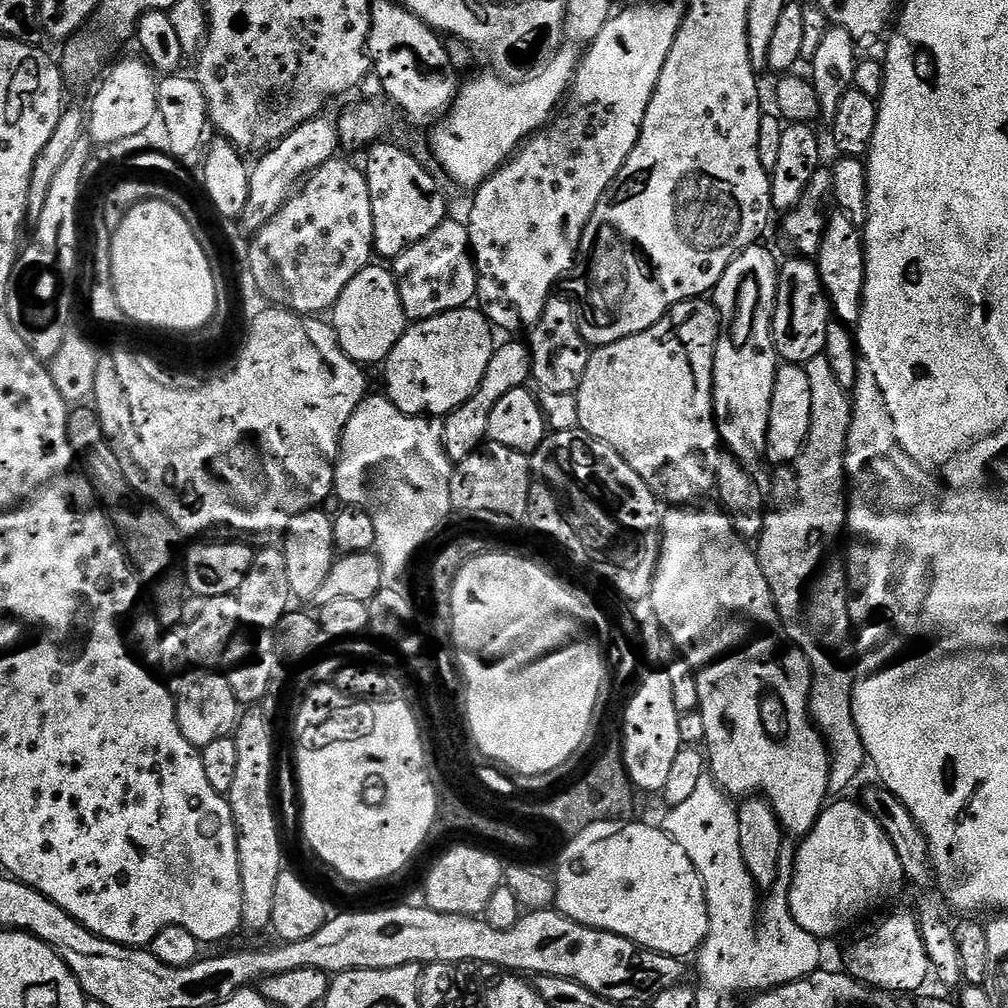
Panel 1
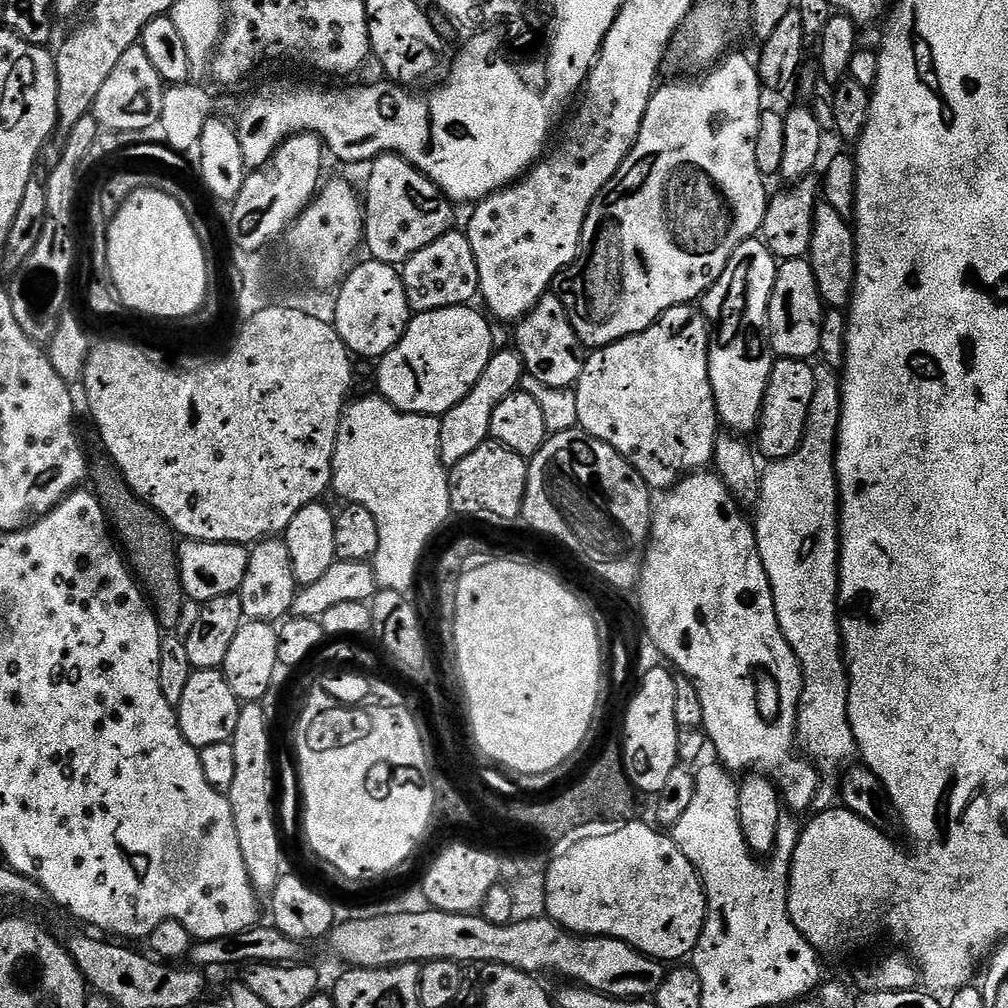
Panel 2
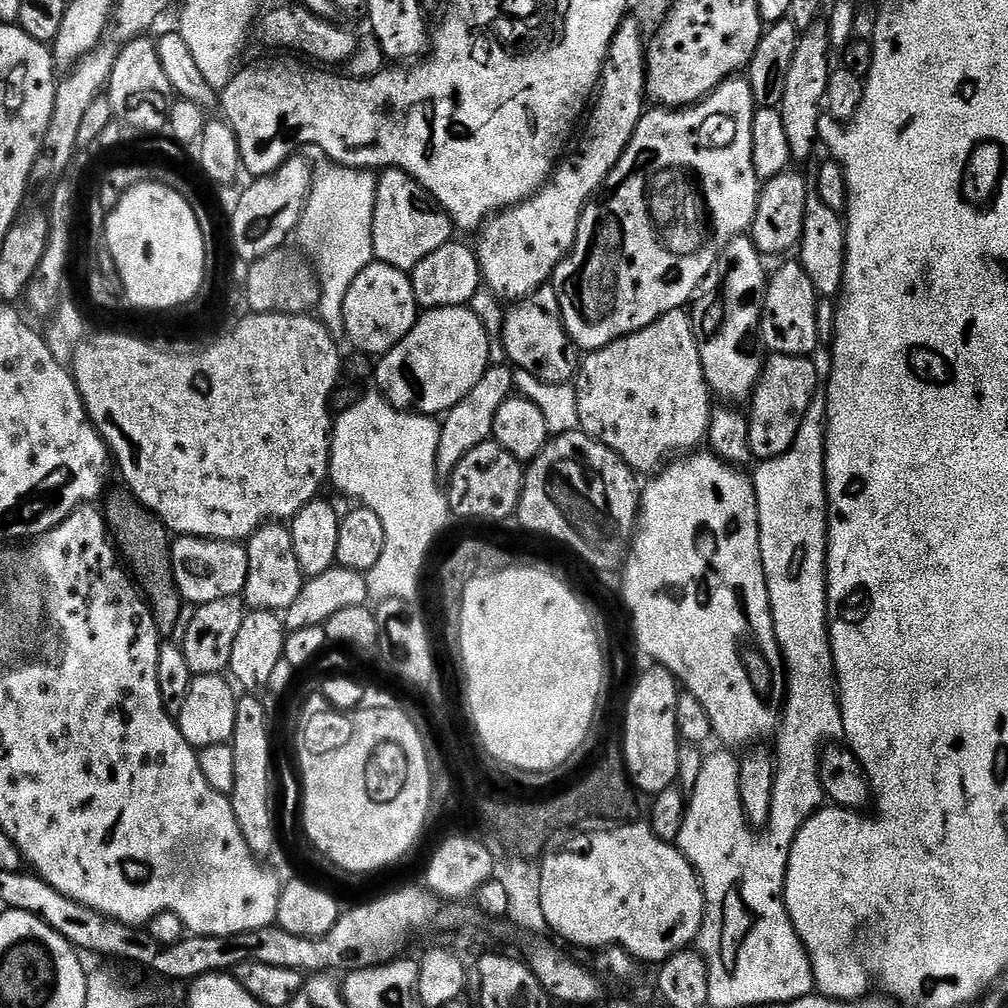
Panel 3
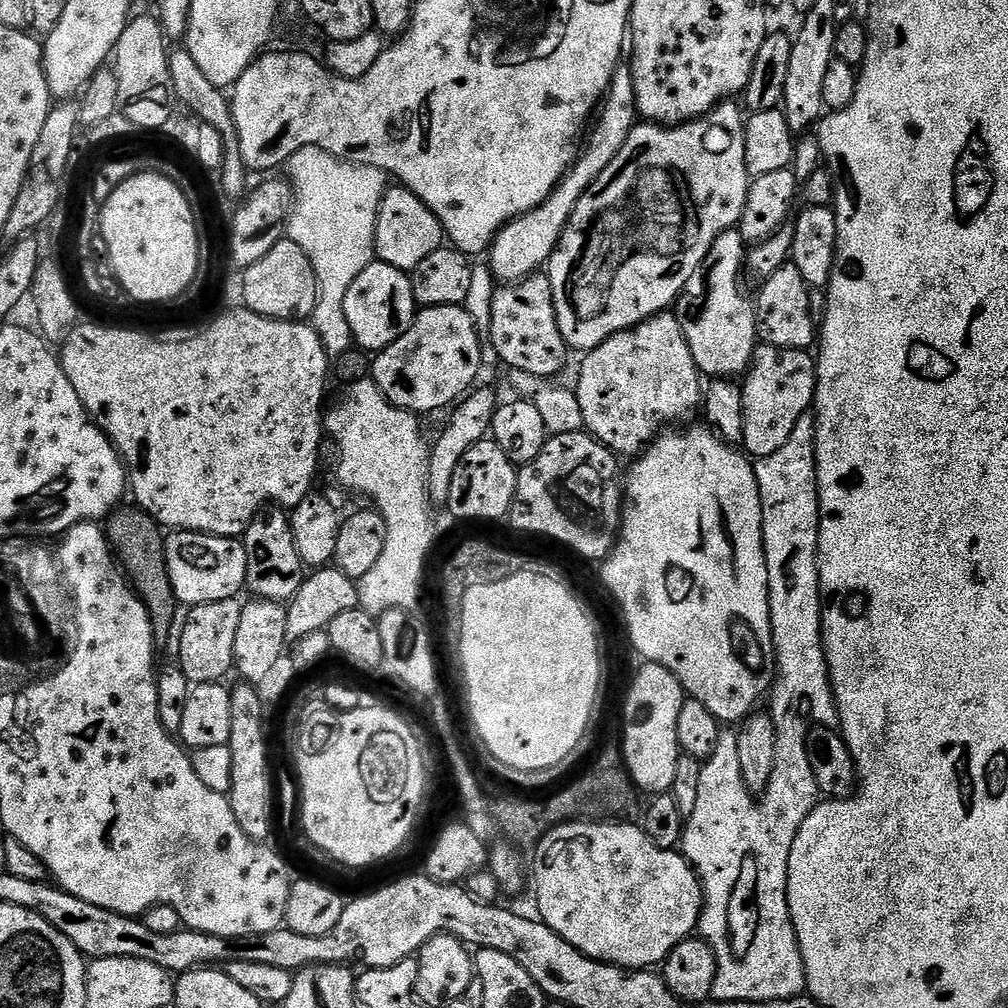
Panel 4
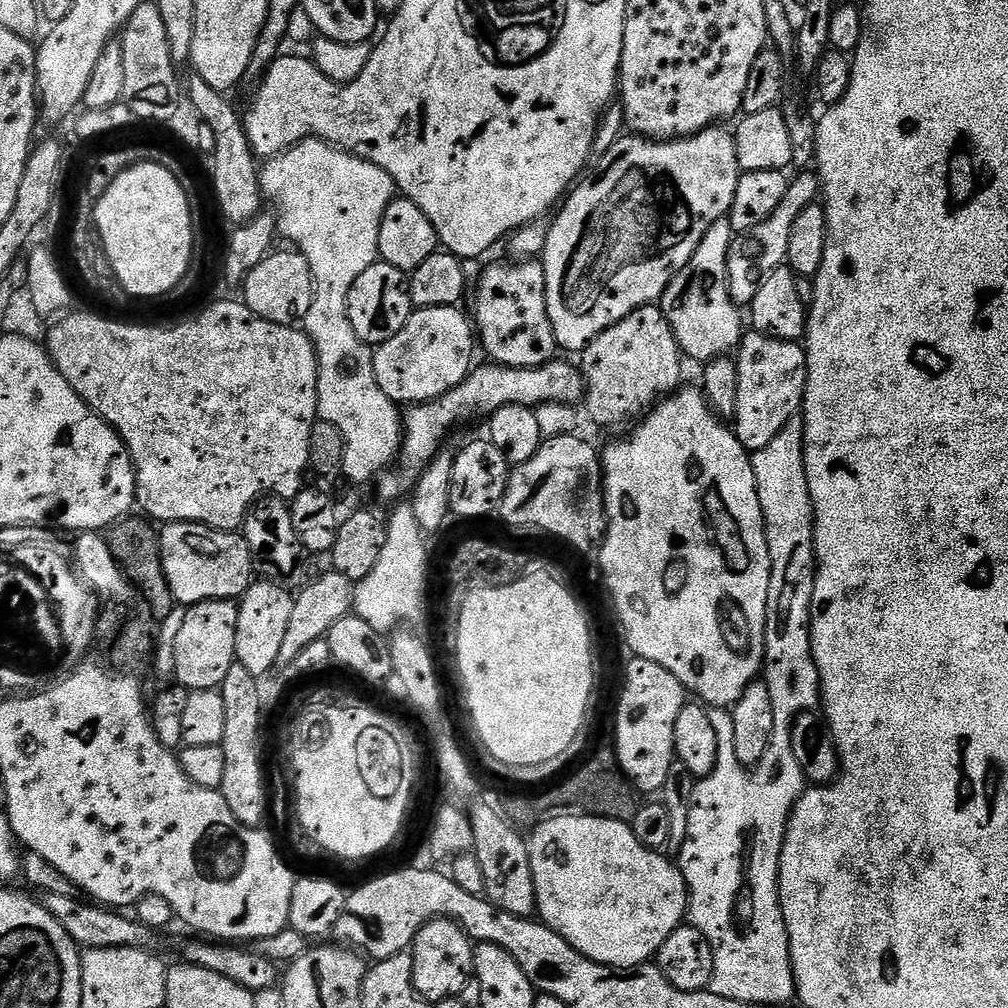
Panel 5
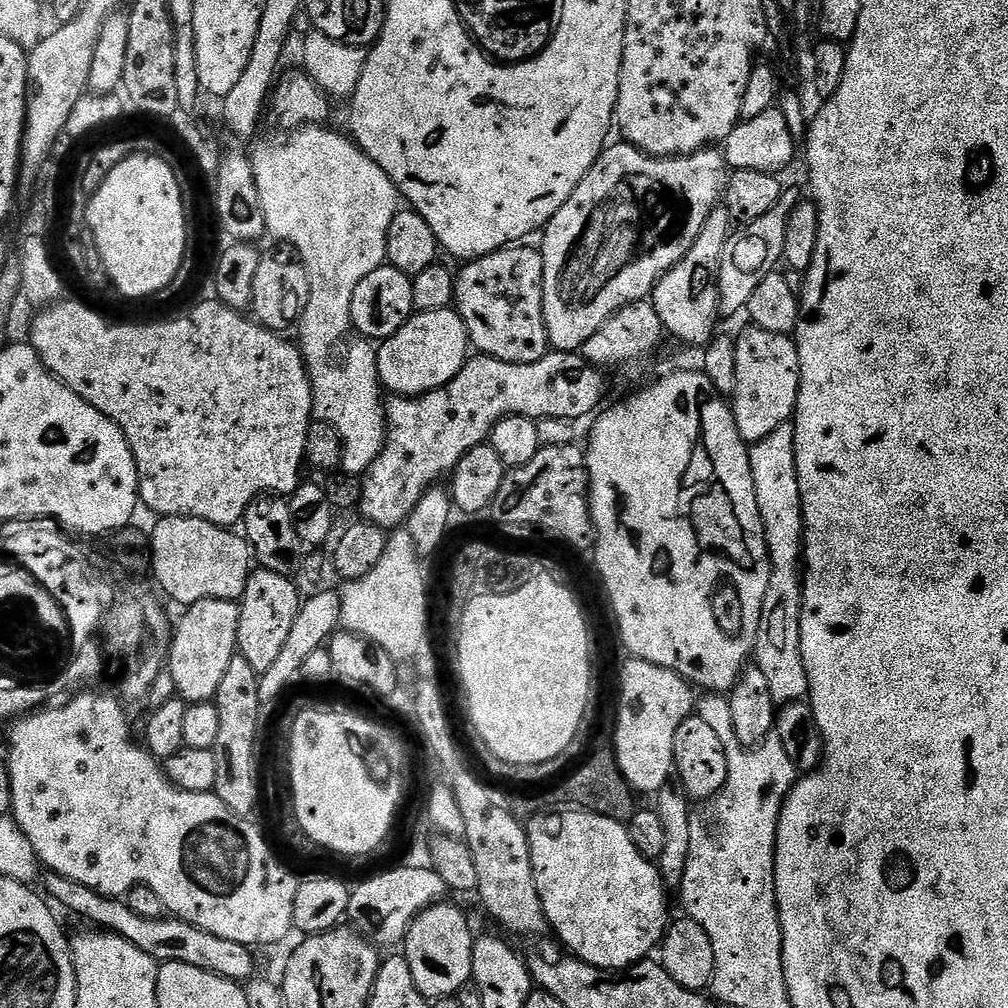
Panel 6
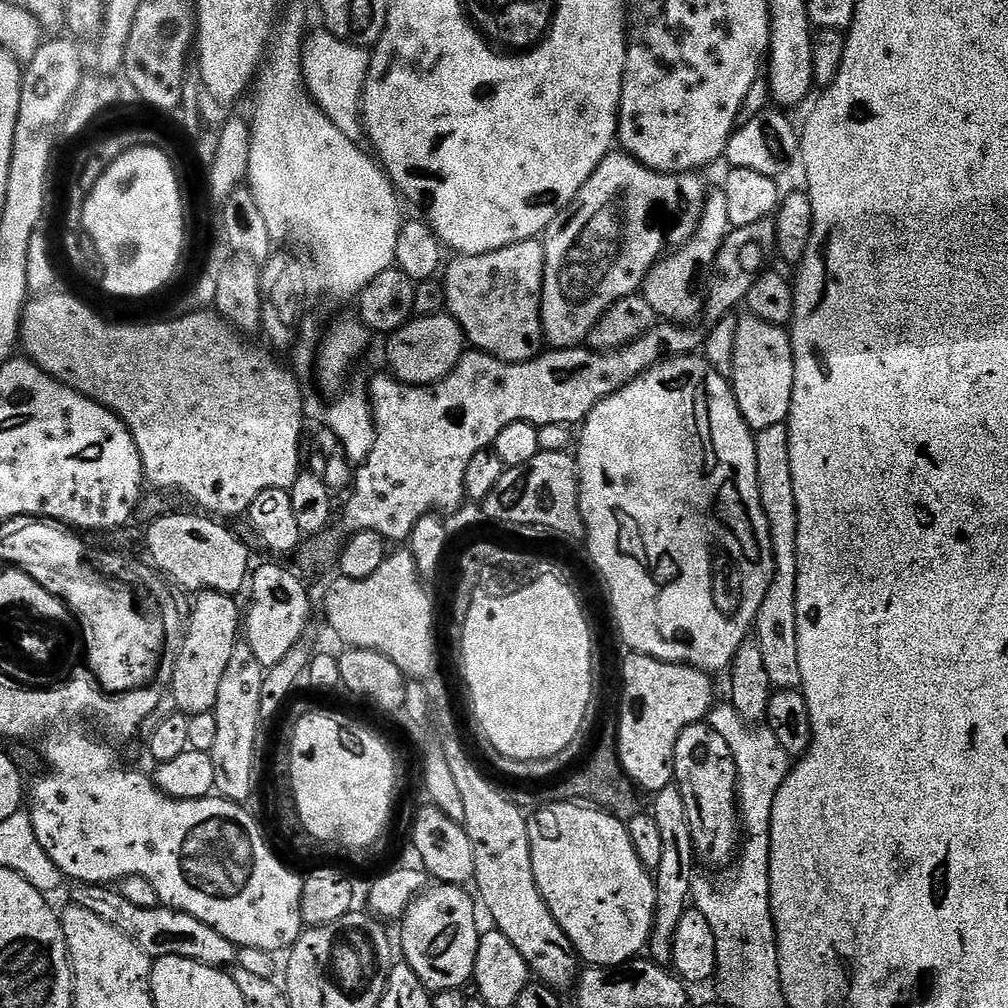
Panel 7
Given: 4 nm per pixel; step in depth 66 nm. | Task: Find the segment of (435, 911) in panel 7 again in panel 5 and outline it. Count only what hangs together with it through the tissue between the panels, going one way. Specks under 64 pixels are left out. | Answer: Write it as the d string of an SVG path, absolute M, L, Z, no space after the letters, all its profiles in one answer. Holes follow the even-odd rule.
M432 919L426 926L422 926L410 951L412 954L412 985L429 1002L459 996L468 980L473 979L473 941L469 940L468 935L460 929L460 925L455 924L452 920Z

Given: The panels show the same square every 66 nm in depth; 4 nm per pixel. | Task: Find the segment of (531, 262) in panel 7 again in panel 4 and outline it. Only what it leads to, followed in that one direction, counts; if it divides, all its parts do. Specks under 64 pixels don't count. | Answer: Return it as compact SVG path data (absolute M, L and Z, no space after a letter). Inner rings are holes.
M537 274L535 276L527 276L524 280L519 282L508 282L492 296L492 305L488 308L488 332L486 328L486 336L492 339L492 348L496 351L496 356L504 364L509 364L507 367L509 369L515 370L517 372L525 372L526 374L534 374L535 376L542 376L545 378L556 378L560 371L564 368L564 363L568 360L568 355L570 355L570 349L568 344L562 338L562 334L558 330L558 318L556 317L556 311L554 310L554 294L550 290L550 278L547 274Z

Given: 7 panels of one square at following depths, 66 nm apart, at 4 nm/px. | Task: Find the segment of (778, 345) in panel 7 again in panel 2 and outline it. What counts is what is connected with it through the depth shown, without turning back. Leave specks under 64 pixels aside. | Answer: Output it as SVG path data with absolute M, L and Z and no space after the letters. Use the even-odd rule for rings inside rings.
M780 358L773 363L758 425L758 452L765 461L781 460L798 450L810 414L810 402L814 402L815 385L816 368L809 361Z

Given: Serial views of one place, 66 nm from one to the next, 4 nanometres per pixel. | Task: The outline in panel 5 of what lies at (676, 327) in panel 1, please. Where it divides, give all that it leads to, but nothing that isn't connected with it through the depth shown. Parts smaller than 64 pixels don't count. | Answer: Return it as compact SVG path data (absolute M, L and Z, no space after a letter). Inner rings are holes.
M656 304L634 310L584 347L578 364L586 385L588 416L600 428L620 428L639 421L657 402L681 387L680 344Z

